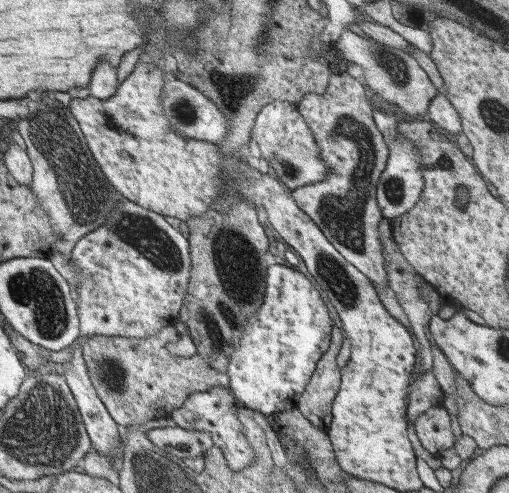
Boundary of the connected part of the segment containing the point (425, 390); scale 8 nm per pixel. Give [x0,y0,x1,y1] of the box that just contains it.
[407,369,445,423]

